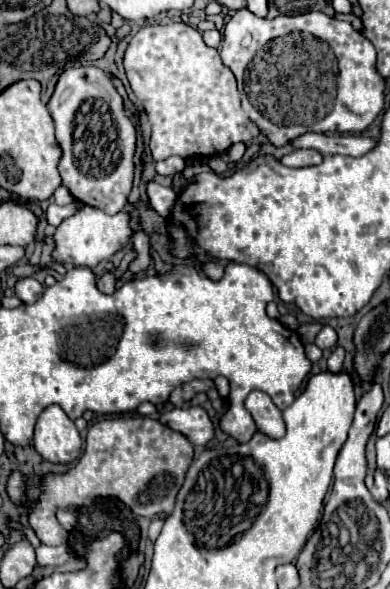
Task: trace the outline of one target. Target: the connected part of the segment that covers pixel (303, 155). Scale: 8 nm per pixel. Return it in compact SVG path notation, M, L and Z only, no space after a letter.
M296 149L294 153L284 155L282 163L286 167L310 167L310 165L320 165L322 155L316 149Z

